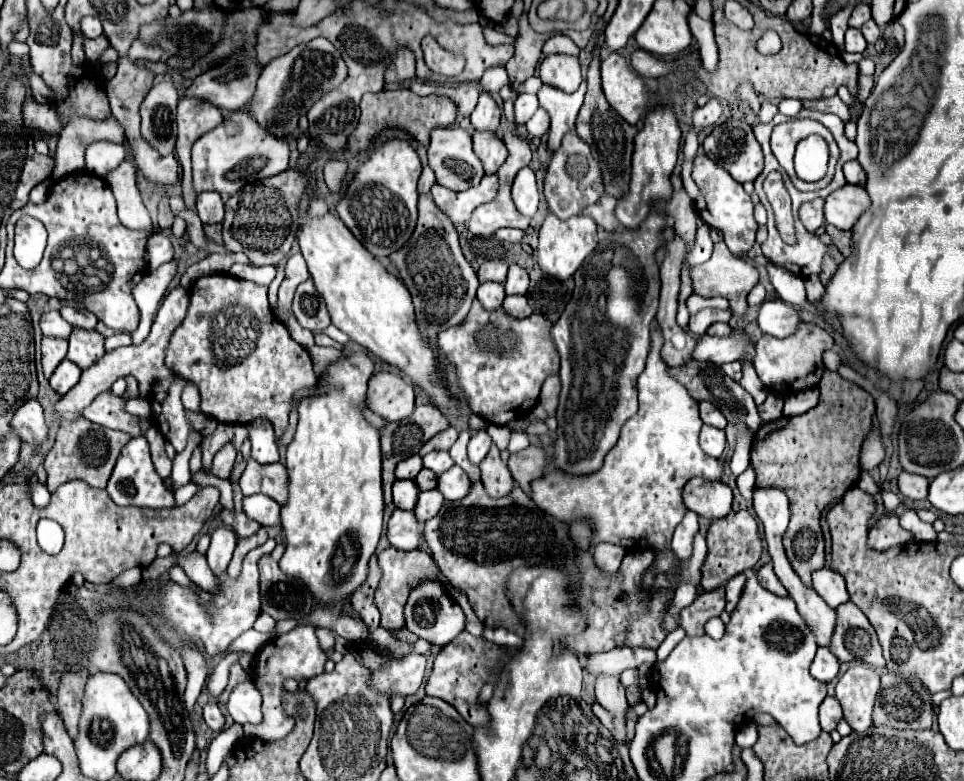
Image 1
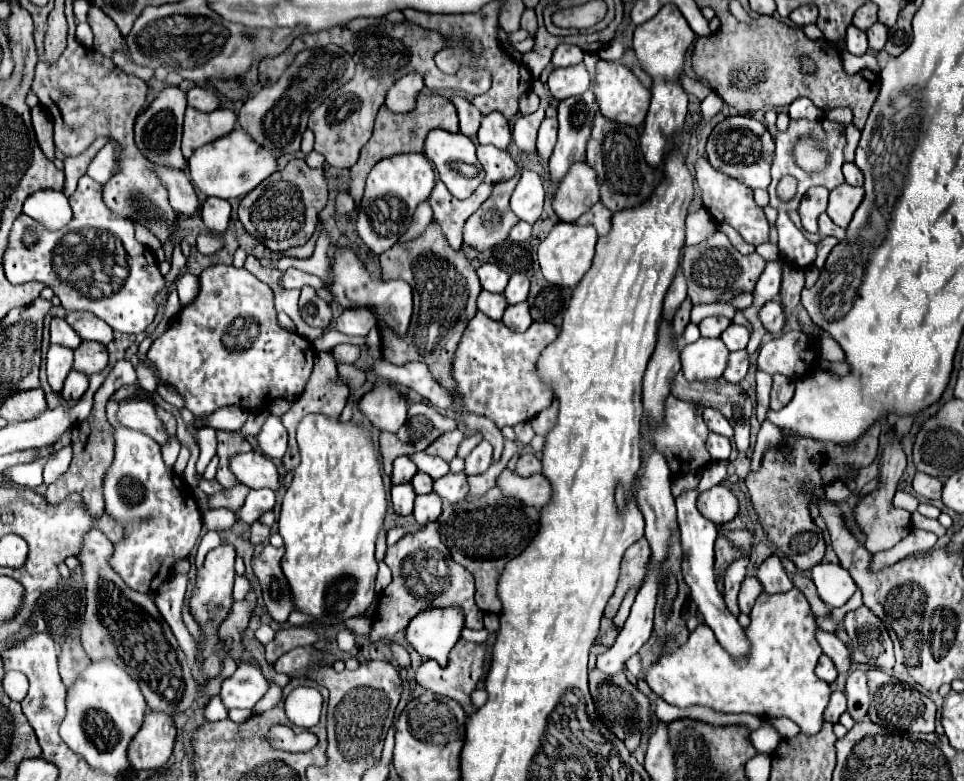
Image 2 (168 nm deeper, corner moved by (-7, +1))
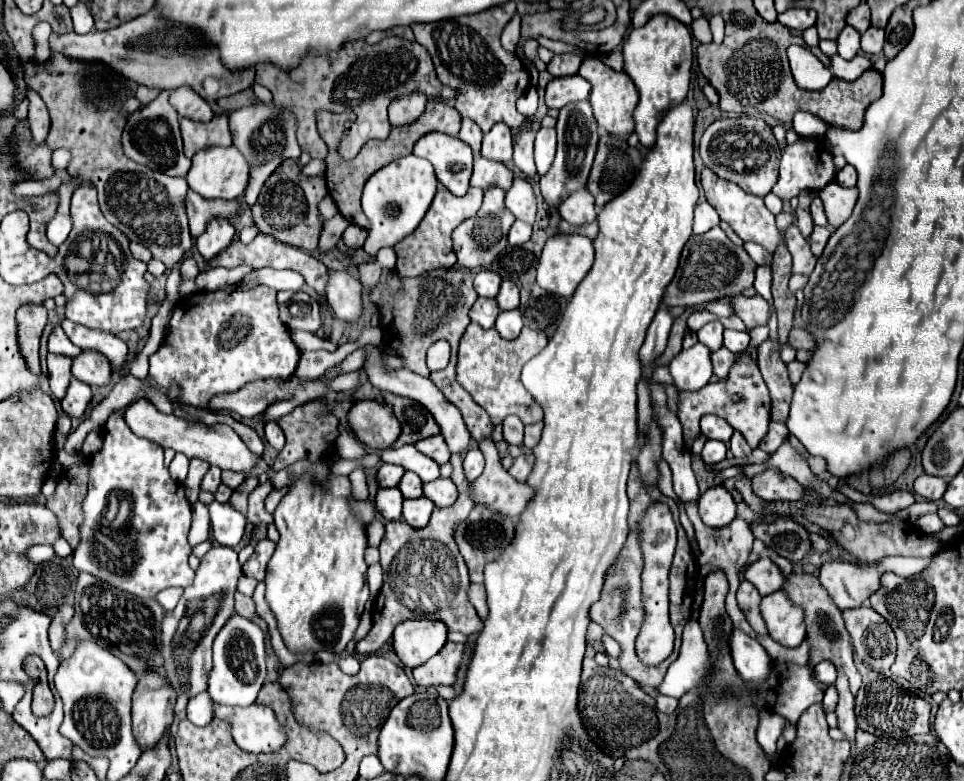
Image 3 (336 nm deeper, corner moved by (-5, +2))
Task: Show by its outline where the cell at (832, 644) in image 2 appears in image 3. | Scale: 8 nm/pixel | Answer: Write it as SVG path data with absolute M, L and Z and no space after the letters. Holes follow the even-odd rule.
M839 672L839 678L835 682L835 688L839 690L839 704L837 704L837 728L845 734L845 740L849 740L851 744L855 744L855 732L857 732L857 722L855 722L855 712L853 712L853 706L855 706L855 698L849 690L849 682L847 682L847 676L843 676Z

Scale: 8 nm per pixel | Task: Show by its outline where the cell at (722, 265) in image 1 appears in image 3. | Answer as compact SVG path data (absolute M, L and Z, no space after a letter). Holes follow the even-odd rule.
M715 226L705 234L691 236L683 248L679 270L671 284L663 292L663 304L667 306L697 306L711 300L741 294L751 288L755 280L755 262L749 258L743 246L735 246L725 232Z

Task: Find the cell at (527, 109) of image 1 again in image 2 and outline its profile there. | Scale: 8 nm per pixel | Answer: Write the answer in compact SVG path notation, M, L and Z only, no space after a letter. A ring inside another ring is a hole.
M546 98L541 99L539 109L531 115L519 115L515 119L513 125L513 141L519 147L521 153L525 155L533 155L535 153L535 137L537 137L537 129L546 115L546 109L549 106Z

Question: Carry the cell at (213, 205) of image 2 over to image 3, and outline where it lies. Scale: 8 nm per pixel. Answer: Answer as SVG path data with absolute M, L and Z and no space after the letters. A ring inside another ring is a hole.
M211 220L207 232L197 238L195 246L205 260L211 260L231 244L233 236L235 236L235 228L227 220Z

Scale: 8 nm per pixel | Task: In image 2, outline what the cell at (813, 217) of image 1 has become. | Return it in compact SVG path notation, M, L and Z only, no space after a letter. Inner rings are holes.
M811 187L805 197L801 199L801 207L799 207L799 215L801 215L801 223L809 233L819 233L819 225L817 219L819 215L827 209L827 197L829 191L821 189L821 187Z

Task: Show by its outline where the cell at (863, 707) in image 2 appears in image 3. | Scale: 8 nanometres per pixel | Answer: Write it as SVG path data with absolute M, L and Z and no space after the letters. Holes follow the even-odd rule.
M801 570L791 572L791 574L785 578L783 590L787 592L789 600L791 600L795 606L801 606L803 612L805 612L807 640L811 642L809 664L815 666L815 664L819 664L821 660L831 660L831 662L849 678L851 692L857 694L857 690L859 690L859 686L861 686L861 674L859 674L859 670L857 670L855 664L853 664L853 644L851 644L851 636L849 636L849 632L847 632L845 624L843 624L841 610L833 604L833 600L829 598L827 590L819 584L817 576L805 574L805 572L801 572Z

